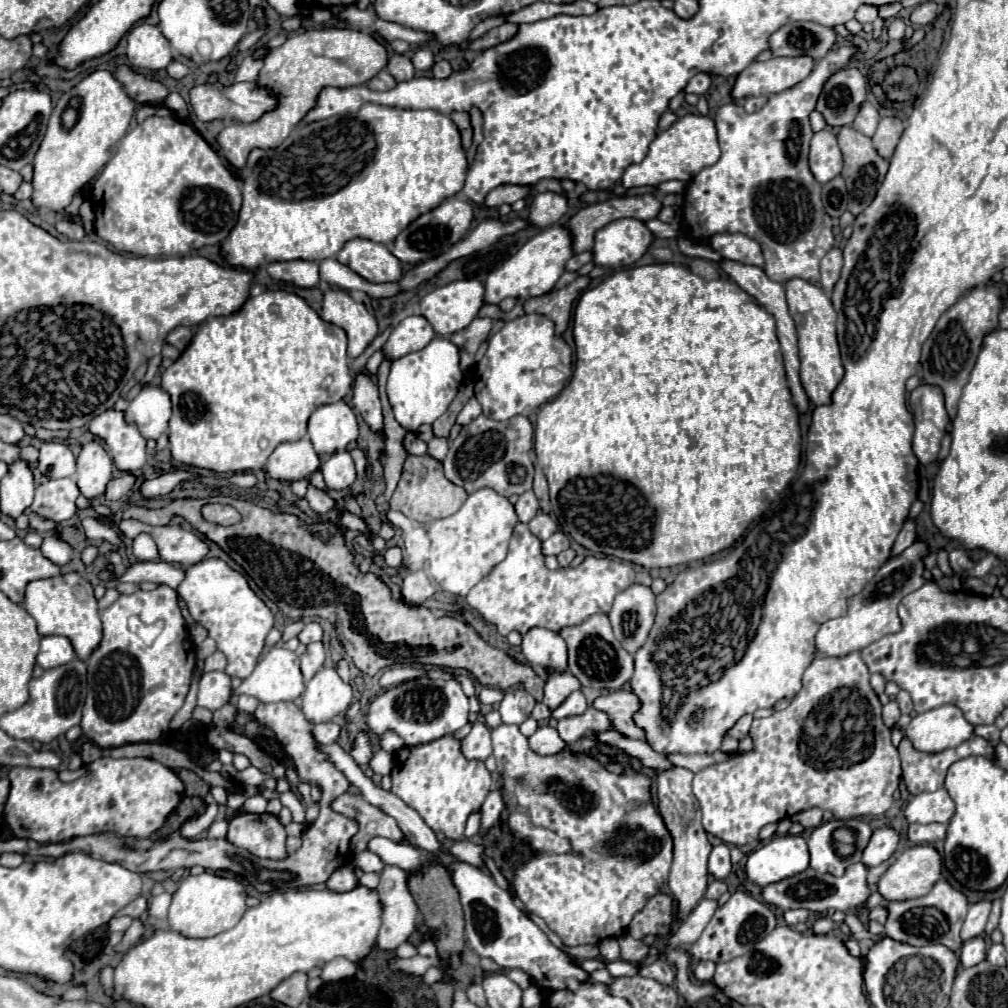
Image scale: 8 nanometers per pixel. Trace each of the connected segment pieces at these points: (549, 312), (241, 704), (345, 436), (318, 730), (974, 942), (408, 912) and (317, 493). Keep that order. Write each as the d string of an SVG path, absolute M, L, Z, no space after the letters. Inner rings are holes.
M577 277L571 285L543 297L533 297L525 303L525 313L543 313L555 323L555 333L563 335L569 325L573 303L587 289L589 277Z
M239 695L239 701L237 701L237 709L239 711L251 715L257 705L259 705L259 701L255 697L251 697L251 695Z
M345 401L321 405L311 417L307 437L319 455L331 455L347 449L359 435L353 409Z
M321 723L319 727L313 727L313 733L315 733L315 739L319 743L335 743L339 739L339 733L341 733L341 727L337 723Z
M979 937L979 939L971 939L967 943L963 943L961 947L961 953L959 953L959 963L961 967L973 967L977 963L981 963L985 959L985 953L987 953L987 945L985 945L985 939Z
M385 865L379 873L379 903L383 907L381 911L381 929L377 945L381 949L393 951L403 941L409 939L409 935L415 931L415 919L417 919L417 905L415 899L409 893L407 879L409 875L397 867L397 865Z
M309 485L309 487L307 487L305 499L309 501L311 509L313 509L313 511L317 511L319 515L325 515L329 509L333 509L333 507L335 507L335 501L333 501L325 491L315 489L313 485Z

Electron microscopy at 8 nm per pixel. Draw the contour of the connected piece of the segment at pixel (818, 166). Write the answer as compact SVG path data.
M819 131L811 139L809 167L819 183L827 183L841 173L843 157L837 145L837 137L831 131Z

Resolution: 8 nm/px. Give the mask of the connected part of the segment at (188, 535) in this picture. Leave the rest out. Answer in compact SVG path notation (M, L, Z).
M149 525L149 535L153 535L157 545L165 545L163 561L175 563L179 567L195 565L195 563L203 561L205 555L209 553L209 545L205 541L201 541L191 531L183 531L181 527L177 533L177 541L171 539L171 527L163 529L163 527L151 527Z

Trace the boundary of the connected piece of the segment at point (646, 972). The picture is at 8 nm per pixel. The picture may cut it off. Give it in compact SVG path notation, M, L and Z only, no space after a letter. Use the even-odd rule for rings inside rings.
M655 961L653 965L649 965L649 967L643 967L641 969L641 975L643 977L651 977L651 979L655 979L655 981L659 981L661 985L673 985L675 983L675 973L673 973L673 969L665 963L665 961Z

